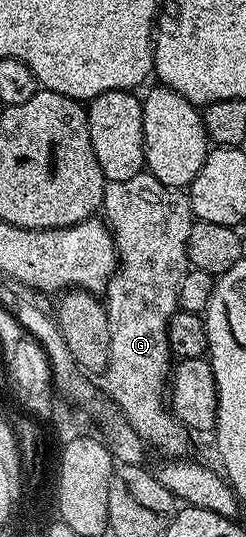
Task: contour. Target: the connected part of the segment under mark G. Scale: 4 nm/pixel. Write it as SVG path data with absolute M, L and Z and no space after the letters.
M142 171L138 175L134 175L134 179L126 179L125 181L109 181L104 186L104 204L102 206L102 217L106 222L109 229L112 231L112 238L114 239L114 243L116 244L116 252L118 254L118 268L115 273L112 274L112 278L108 281L108 288L106 290L106 308L108 310L108 322L110 323L110 355L108 356L108 367L104 370L102 374L102 380L105 381L105 385L102 385L103 392L105 394L108 393L112 398L110 398L111 404L115 406L115 408L120 410L121 418L130 426L134 427L134 431L138 431L138 435L143 438L147 438L149 436L148 429L160 429L163 427L167 421L170 421L170 413L166 408L166 390L170 385L170 370L174 365L174 358L172 356L172 349L168 345L168 320L178 312L178 306L176 304L176 300L178 299L178 291L180 290L180 284L182 283L182 279L186 274L188 274L188 270L190 268L188 263L188 256L186 255L186 239L190 239L190 227L192 226L192 222L194 220L192 215L192 205L188 202L188 195L184 189L175 189L174 187L170 187L166 183L162 183L158 179L154 179L154 175L147 171Z

